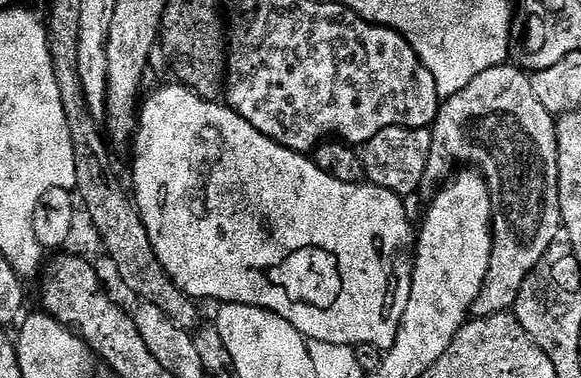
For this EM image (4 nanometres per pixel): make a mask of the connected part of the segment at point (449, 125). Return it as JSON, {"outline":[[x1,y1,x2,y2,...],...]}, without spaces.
{"outline":[[503,64,488,68,488,72,480,72,468,88,458,92,454,98,445,99,432,133,434,139,426,169,427,183,432,184,437,178,449,179,455,173,457,162,466,162,462,164,477,168,490,183,490,198,494,201,494,254,472,314,474,318,505,314,513,307,524,280,538,267,553,242,559,241,563,229,558,187,558,123,555,115,550,114,540,100,536,100,527,71,514,64]]}

